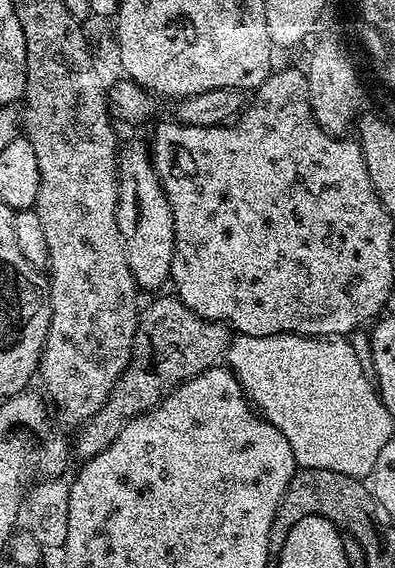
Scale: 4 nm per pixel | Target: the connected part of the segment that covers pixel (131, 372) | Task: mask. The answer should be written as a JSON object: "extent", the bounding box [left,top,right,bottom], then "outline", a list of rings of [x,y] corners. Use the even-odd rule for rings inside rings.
{"extent":[71,295,234,463],"outline":[[[170,295],[155,298],[146,309],[144,306],[140,310],[133,354],[123,375],[119,375],[107,403],[103,403],[103,407],[99,407],[99,411],[95,411],[95,415],[91,415],[76,430],[77,438],[71,441],[72,456],[84,463],[99,455],[99,451],[115,443],[115,435],[123,431],[128,421],[155,408],[183,382],[220,366],[233,339],[234,334],[224,321],[208,321],[195,315],[195,311],[183,304],[180,297]]]}

